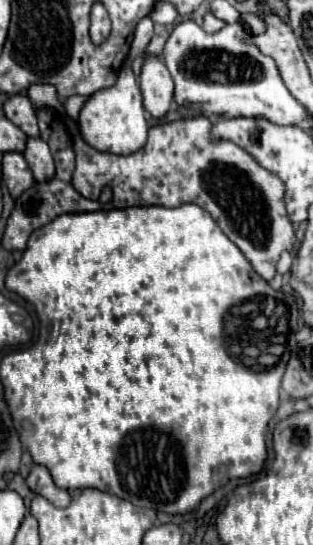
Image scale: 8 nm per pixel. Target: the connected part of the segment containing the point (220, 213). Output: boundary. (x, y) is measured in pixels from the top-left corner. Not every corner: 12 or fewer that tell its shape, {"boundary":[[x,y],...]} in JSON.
{"boundary":[[205,115],[127,157],[75,137],[75,189],[197,203],[271,281],[295,245],[285,185]]}

